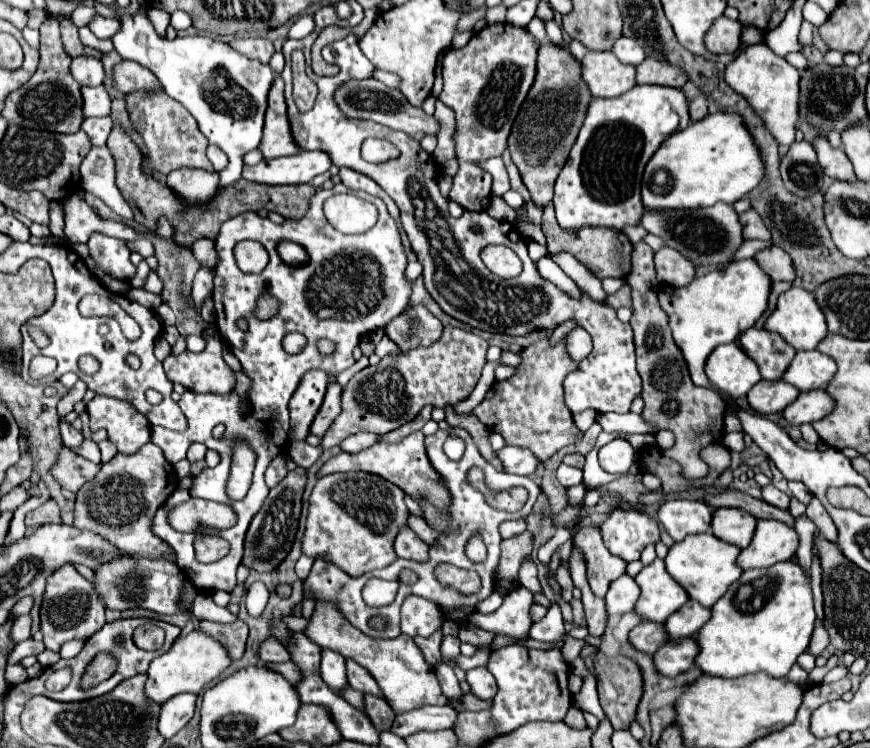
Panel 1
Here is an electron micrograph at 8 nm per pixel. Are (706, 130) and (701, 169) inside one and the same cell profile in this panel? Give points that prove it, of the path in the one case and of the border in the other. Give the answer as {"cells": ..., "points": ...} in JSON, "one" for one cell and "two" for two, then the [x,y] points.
{"cells":"one","points":[[699,148]]}

